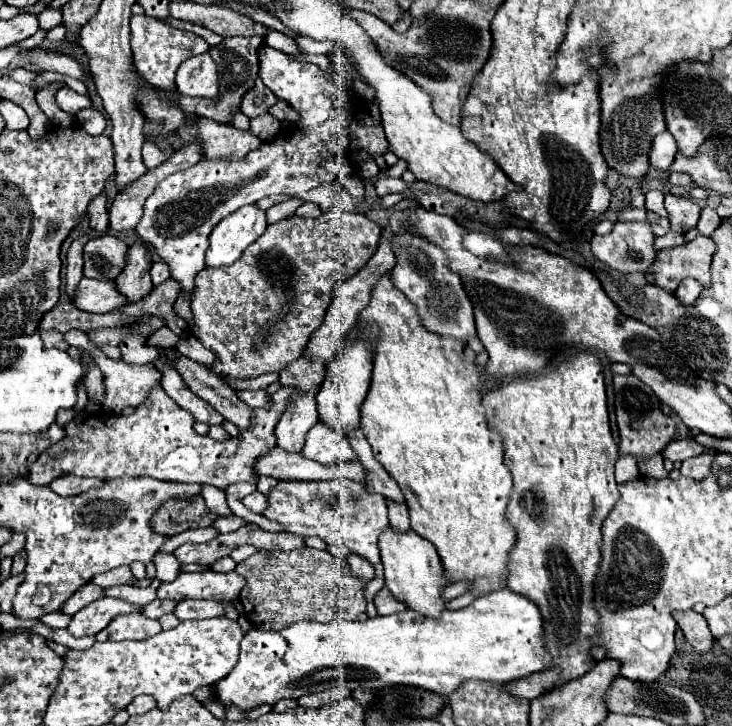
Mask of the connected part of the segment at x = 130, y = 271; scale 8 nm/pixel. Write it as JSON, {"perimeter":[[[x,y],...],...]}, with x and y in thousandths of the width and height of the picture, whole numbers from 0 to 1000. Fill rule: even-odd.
{"perimeter":[[[194,333],[178,339],[172,372],[158,383],[158,399],[172,410],[172,419],[183,419],[205,405],[210,394],[205,386],[205,366],[208,355],[202,342]]]}

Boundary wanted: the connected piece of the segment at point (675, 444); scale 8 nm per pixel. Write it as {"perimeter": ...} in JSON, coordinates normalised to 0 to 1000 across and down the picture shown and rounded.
{"perimeter":[[[918,606],[915,614],[910,614],[904,620],[904,631],[918,634],[923,639],[923,636],[934,636],[937,631],[954,628],[959,620],[962,617],[954,609],[948,609],[948,606]]]}

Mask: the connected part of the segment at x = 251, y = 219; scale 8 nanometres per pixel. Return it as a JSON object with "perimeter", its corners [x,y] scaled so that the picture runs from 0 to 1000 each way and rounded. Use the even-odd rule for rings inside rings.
{"perimeter":[[[347,281],[325,287],[309,298],[287,322],[287,342],[281,347],[281,366],[314,366],[331,347],[361,322],[366,306],[363,292]]]}

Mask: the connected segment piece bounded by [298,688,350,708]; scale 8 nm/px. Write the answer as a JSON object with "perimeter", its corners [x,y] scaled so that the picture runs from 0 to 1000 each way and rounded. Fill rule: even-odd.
{"perimeter":[[[456,948],[456,950],[443,950],[443,953],[434,953],[434,956],[418,956],[413,961],[407,961],[407,972],[415,972],[415,975],[437,975],[437,972],[445,972],[456,964],[467,964],[478,959],[478,950],[467,948]]]}

